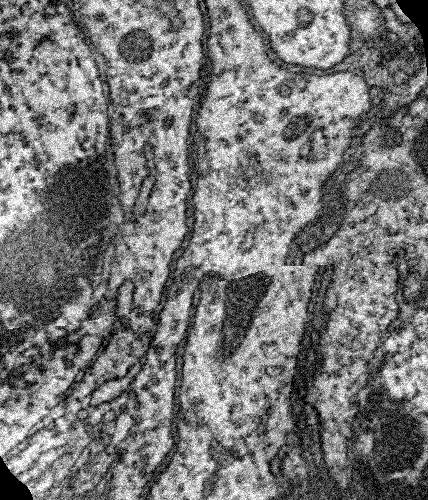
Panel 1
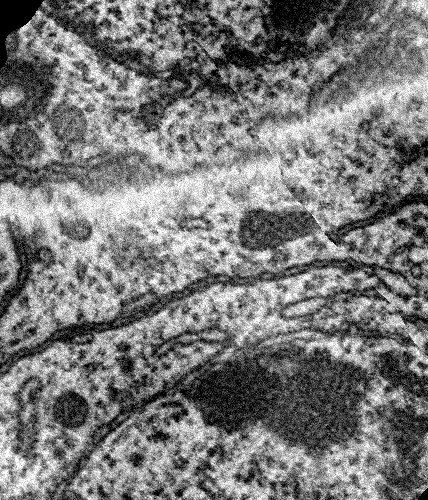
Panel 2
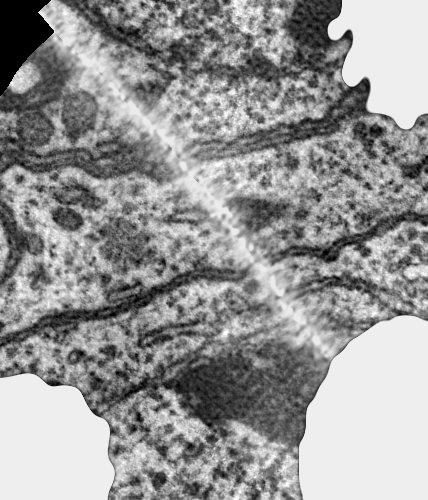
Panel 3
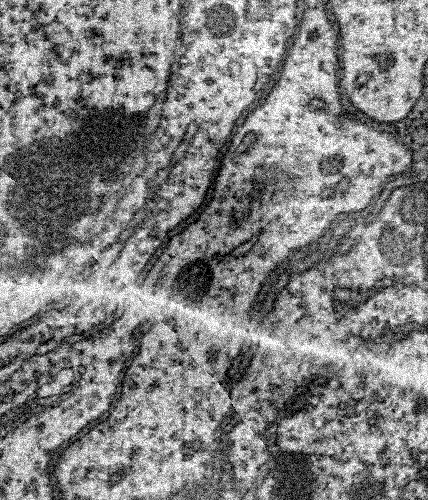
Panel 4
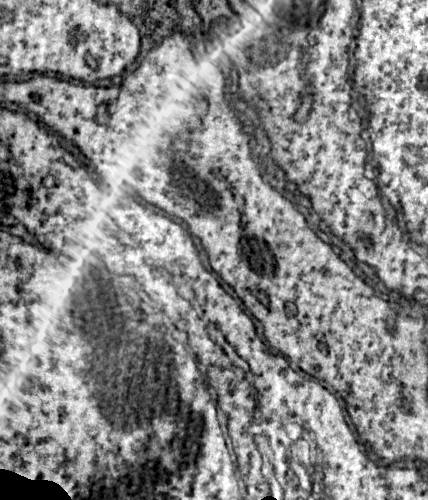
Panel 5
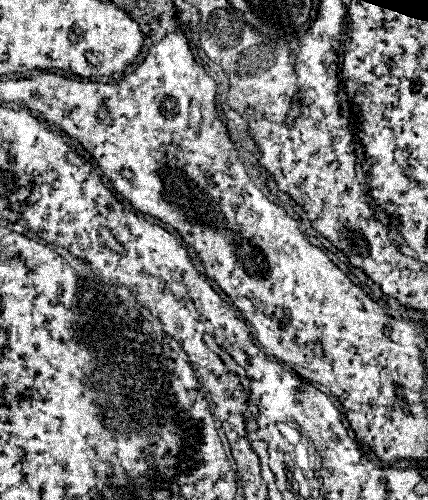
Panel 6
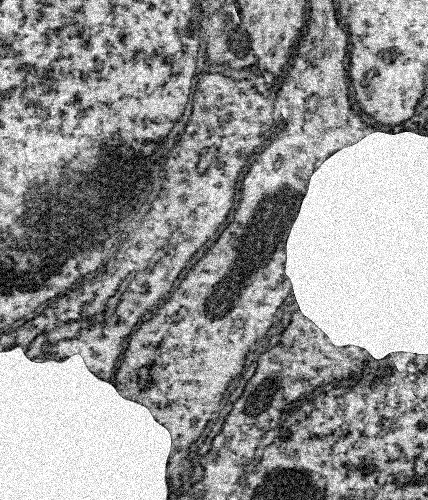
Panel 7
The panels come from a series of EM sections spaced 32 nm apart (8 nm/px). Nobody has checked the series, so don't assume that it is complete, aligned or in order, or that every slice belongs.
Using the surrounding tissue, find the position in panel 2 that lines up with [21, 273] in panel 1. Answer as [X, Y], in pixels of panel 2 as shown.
[324, 413]

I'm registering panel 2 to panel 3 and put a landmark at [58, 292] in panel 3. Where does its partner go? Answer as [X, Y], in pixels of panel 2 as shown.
[72, 305]

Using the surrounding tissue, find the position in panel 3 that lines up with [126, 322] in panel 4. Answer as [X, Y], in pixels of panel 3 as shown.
[329, 270]

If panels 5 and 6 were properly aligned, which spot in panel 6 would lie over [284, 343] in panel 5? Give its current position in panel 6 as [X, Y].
[281, 349]

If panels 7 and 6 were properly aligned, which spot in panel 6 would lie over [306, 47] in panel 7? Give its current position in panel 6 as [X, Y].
[50, 115]

